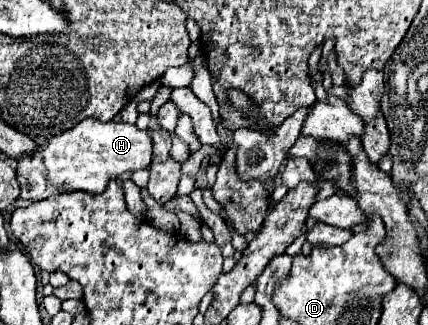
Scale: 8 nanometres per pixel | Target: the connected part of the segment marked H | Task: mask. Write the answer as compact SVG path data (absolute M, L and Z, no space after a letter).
M86 118L72 130L52 136L48 144L42 144L36 152L24 156L16 168L20 182L20 198L42 200L58 192L84 190L98 194L110 178L118 178L124 172L148 170L152 166L152 138L150 130L140 130L126 122L98 122Z

